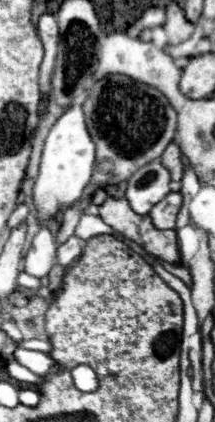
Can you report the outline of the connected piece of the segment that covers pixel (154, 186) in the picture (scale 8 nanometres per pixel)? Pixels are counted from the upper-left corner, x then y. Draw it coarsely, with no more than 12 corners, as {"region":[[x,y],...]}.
{"region":[[151,161],[129,179],[125,197],[147,215],[171,191],[169,169]]}

